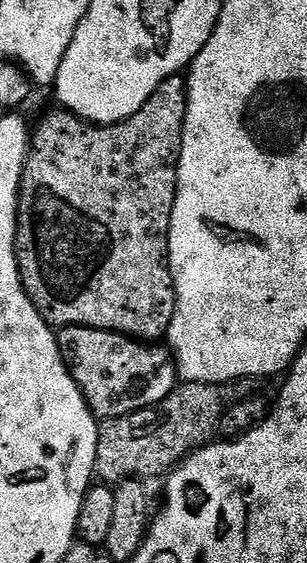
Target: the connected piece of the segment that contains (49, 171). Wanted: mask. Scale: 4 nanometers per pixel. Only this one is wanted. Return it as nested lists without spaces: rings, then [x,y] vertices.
[[[173,75],[167,81],[163,81],[163,85],[159,85],[159,89],[155,89],[153,96],[135,114],[118,123],[107,123],[104,125],[89,123],[87,120],[74,115],[72,111],[57,109],[54,115],[47,116],[38,127],[35,127],[31,135],[31,146],[27,152],[21,197],[17,204],[17,264],[21,270],[21,283],[25,286],[25,291],[31,297],[31,301],[35,305],[37,312],[44,317],[50,327],[54,329],[62,327],[94,327],[95,329],[114,331],[120,335],[127,335],[129,338],[138,341],[161,341],[168,336],[171,317],[175,317],[175,305],[177,304],[177,290],[173,284],[173,274],[169,268],[169,230],[171,229],[171,213],[175,205],[175,197],[177,196],[177,166],[179,165],[179,157],[181,156],[181,142],[183,141],[183,129],[185,128],[188,104],[189,89],[186,80],[181,75]]]

